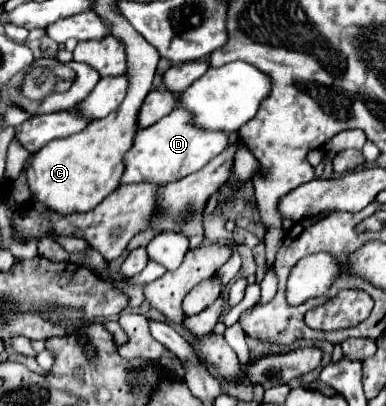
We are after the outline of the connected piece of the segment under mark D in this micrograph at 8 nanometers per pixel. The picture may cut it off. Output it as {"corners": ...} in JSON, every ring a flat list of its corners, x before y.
{"corners":[[182,108,172,110,160,122,138,130,134,136,132,148,124,154,124,174,120,184,168,184,176,182,200,168,204,168,214,156,218,156,226,148,226,132,208,132,202,128,194,128,190,124,192,116]]}

